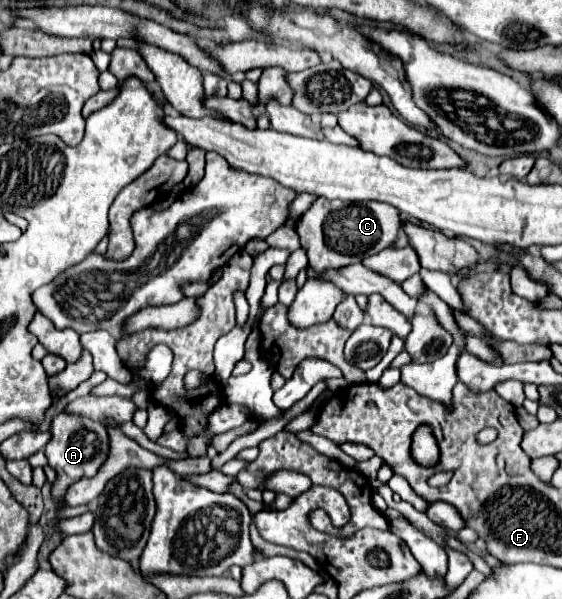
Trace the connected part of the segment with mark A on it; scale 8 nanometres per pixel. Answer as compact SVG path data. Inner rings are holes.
M64 410L52 418L48 430L50 430L52 438L46 444L44 452L46 452L48 466L52 466L58 474L56 482L52 484L52 500L56 504L56 510L62 510L62 508L66 508L64 506L66 490L80 478L94 476L96 470L100 468L100 462L104 462L104 458L108 456L108 432L102 422L94 422L86 416L64 412Z

